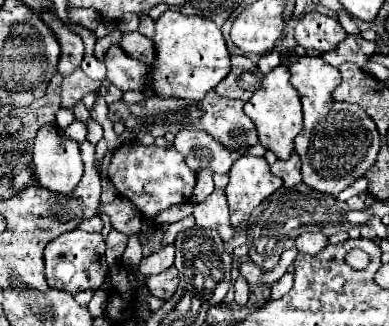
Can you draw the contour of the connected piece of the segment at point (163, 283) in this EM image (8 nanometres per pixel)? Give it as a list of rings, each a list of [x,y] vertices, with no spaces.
[[[169,267],[167,271],[159,273],[159,275],[149,275],[145,277],[145,287],[149,289],[151,295],[159,297],[159,299],[171,299],[175,289],[177,289],[177,269],[175,267]]]

